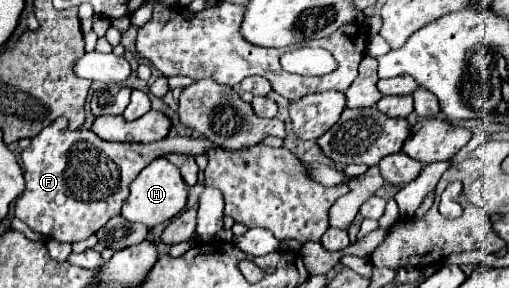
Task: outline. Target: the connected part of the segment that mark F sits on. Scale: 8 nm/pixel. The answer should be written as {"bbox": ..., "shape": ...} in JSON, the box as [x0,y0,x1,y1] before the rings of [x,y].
{"bbox":[16,119,212,243],"shape":[[[56,119],[32,139],[28,149],[22,151],[26,189],[16,201],[16,217],[24,221],[32,231],[42,233],[44,237],[52,237],[62,243],[88,239],[102,225],[106,225],[108,219],[120,213],[120,207],[128,195],[128,185],[150,161],[170,151],[198,155],[198,153],[206,153],[210,147],[212,143],[202,137],[166,137],[154,143],[108,143],[96,137],[92,131],[84,131],[84,129],[70,131],[66,119]]]}

